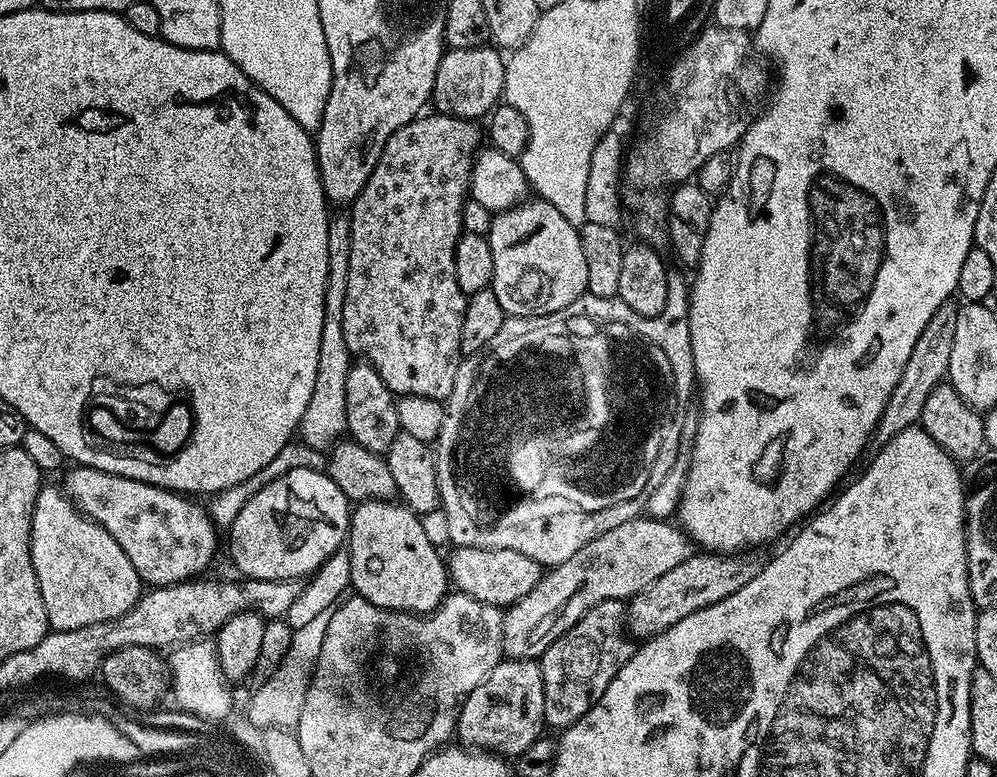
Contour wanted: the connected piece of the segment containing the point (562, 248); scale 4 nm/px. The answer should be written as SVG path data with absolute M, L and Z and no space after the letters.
M529 198L515 208L495 213L487 238L494 258L490 287L508 316L558 313L587 293L586 254L582 254L577 225L566 222L550 202Z

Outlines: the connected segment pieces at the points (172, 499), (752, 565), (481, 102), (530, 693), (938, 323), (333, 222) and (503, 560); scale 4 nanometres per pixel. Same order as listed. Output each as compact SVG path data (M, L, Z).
M72 466L72 469L64 476L64 484L62 483L62 491L87 519L93 520L98 526L102 526L106 530L106 534L110 534L110 538L114 538L114 542L118 542L118 546L122 546L122 550L126 554L126 558L130 558L130 566L134 566L134 570L139 574L141 581L145 585L152 588L168 587L171 584L180 584L184 581L191 581L193 578L199 577L199 572L204 572L208 568L208 563L216 556L216 532L211 519L206 515L203 507L199 508L196 504L191 504L189 497L184 494L169 492L166 488L159 488L153 484L147 484L141 480L131 480L125 476L115 476L109 472L103 472L97 468L86 468L83 466Z
M752 552L689 554L682 566L674 566L674 570L662 574L662 578L650 582L650 586L627 601L627 631L636 638L651 638L686 618L686 614L694 614L694 610L702 610L706 606L714 606L714 602L722 602L722 598L730 598L734 590L742 590L742 586L760 572L762 564L755 556Z
M492 46L456 48L445 51L435 75L432 104L441 115L476 120L485 117L503 97L505 59Z
M511 658L501 659L494 670L464 700L460 708L460 716L456 719L455 735L460 736L459 743L473 750L494 752L497 756L515 758L530 746L530 742L541 739L545 731L544 722L544 691L542 690L542 670L536 660L513 660Z
M949 302L941 306L926 322L926 330L918 334L918 342L914 342L914 350L910 350L910 362L906 362L906 370L902 370L902 378L898 378L898 386L890 394L886 402L886 410L882 410L882 418L878 418L876 430L872 434L871 443L883 446L890 442L902 430L919 425L922 406L926 406L926 398L930 398L930 390L945 383L950 366L950 349L954 346L954 325L958 322L957 305Z
M333 215L328 226L330 266L322 322L322 342L318 345L318 374L314 378L314 394L310 394L310 403L306 406L306 414L302 414L298 429L299 443L321 450L331 449L332 445L337 443L348 430L346 374L352 369L354 357L352 351L346 346L346 334L342 334L342 306L346 306L346 278L350 278L351 237L351 219L347 215Z
M453 547L451 551L446 567L455 591L465 592L470 598L478 598L478 602L493 604L501 610L526 598L538 586L542 575L541 564L515 550Z

